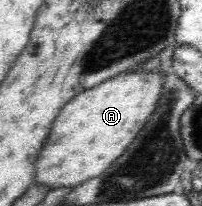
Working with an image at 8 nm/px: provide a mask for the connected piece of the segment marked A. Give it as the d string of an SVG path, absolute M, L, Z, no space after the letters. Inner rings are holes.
M135 70L119 74L103 84L77 94L57 116L51 134L37 160L35 182L51 189L79 186L82 182L103 174L137 138L149 116L155 112L164 87L166 74Z

